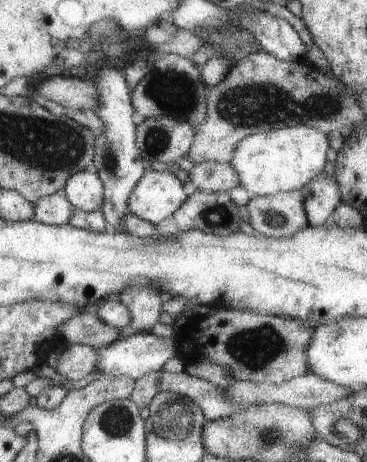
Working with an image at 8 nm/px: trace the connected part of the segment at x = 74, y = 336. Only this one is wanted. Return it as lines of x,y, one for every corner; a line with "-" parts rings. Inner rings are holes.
84,312
64,323
59,332
66,345
89,345
96,349
119,341
120,329
103,322
94,312

